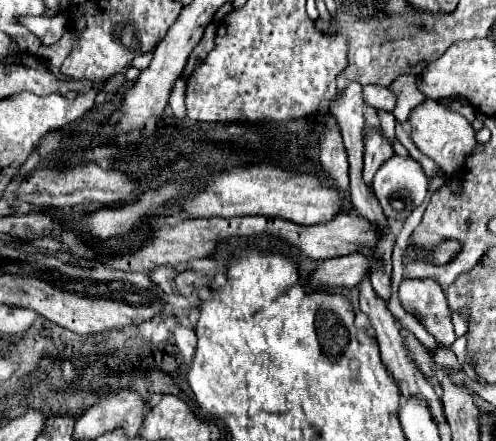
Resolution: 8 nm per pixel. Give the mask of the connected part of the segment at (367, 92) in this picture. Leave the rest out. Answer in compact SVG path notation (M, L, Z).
M366 86L364 88L364 100L366 100L366 104L370 104L374 108L384 108L390 112L396 106L396 94L388 88L382 88L382 86Z

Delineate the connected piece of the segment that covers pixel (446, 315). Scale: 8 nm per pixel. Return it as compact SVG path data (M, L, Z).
M416 278L400 282L400 300L408 310L420 310L424 328L444 346L450 346L456 336L452 328L452 312L446 304L446 294L432 278Z

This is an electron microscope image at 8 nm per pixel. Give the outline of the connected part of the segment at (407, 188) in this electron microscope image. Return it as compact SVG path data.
M392 156L386 160L374 180L372 188L380 200L386 218L406 220L410 212L422 204L426 196L428 178L412 156Z

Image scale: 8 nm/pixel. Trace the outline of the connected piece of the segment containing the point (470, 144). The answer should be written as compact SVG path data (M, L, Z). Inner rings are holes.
M426 100L424 104L416 106L410 112L408 122L412 128L414 144L420 148L420 152L430 156L446 174L460 172L460 166L464 166L464 158L468 158L468 154L472 154L472 148L478 146L470 122L462 114L438 104L436 100Z

